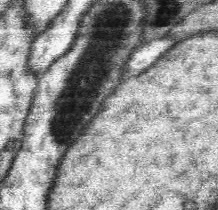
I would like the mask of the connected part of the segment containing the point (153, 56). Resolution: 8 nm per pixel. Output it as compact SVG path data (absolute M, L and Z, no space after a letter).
M167 34L164 37L144 42L142 46L138 46L138 49L132 54L131 61L127 63L126 76L139 75L140 72L149 69L181 41L182 39L178 39L175 35Z

